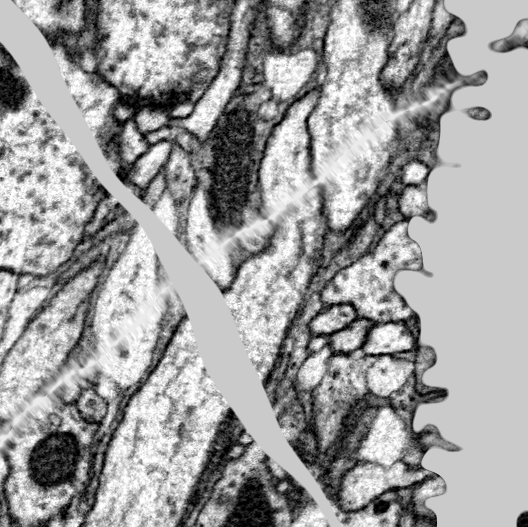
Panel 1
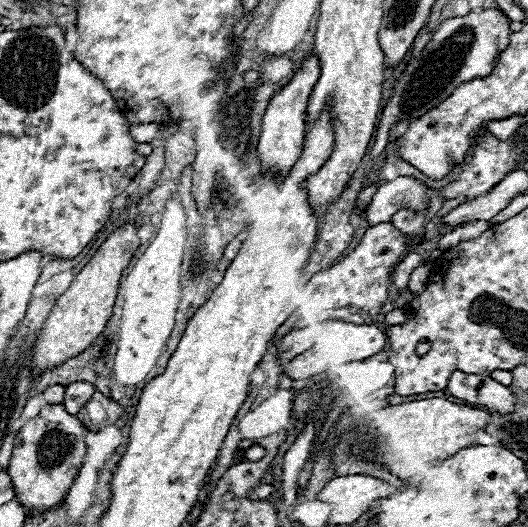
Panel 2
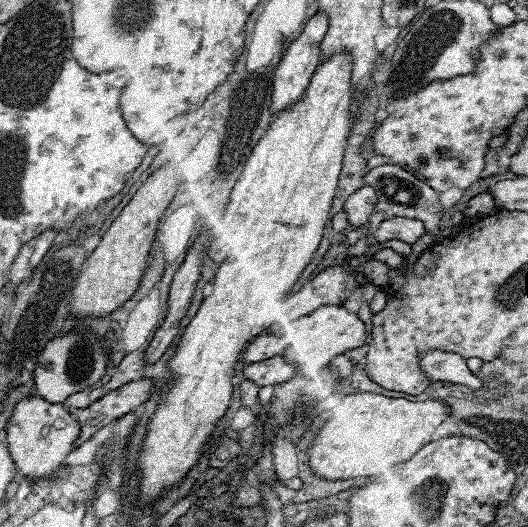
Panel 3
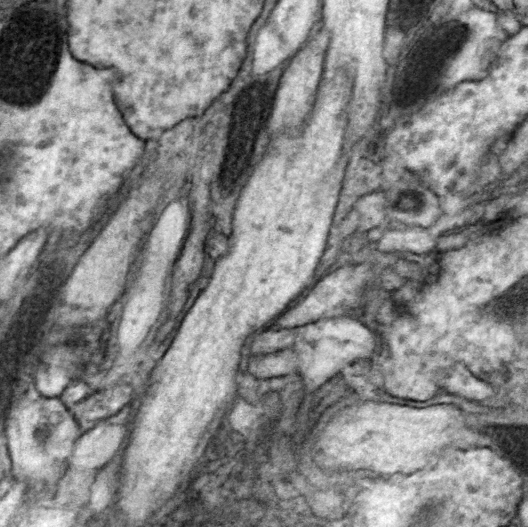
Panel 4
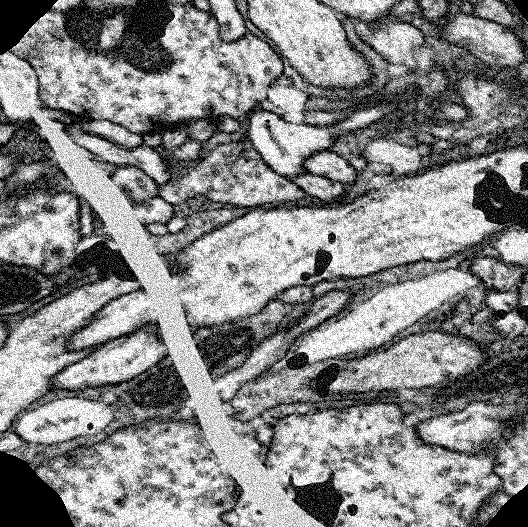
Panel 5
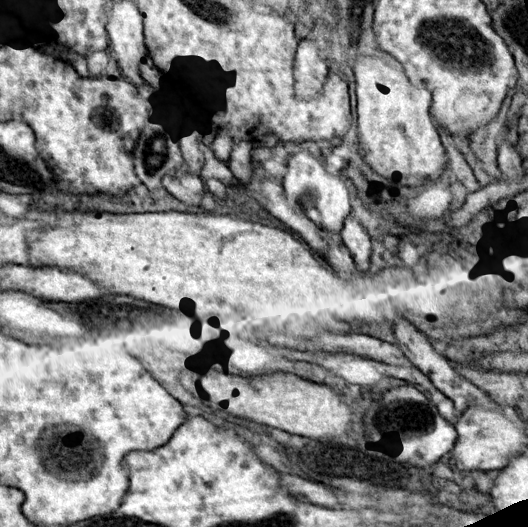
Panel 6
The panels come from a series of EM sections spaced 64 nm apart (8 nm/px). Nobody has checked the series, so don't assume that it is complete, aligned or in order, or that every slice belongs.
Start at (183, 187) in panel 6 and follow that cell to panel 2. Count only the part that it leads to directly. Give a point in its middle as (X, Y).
(404, 192)

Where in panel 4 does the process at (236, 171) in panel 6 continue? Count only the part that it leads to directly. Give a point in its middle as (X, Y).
(388, 279)

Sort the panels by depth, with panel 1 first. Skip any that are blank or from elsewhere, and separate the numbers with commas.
1, 2, 5, 4, 3, 6

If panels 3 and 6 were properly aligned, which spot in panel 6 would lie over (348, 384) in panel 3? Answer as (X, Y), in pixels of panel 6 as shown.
(355, 145)

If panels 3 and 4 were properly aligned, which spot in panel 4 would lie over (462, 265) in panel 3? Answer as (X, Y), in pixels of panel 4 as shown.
(466, 272)

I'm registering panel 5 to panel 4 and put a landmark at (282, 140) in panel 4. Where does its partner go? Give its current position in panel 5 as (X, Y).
(151, 345)

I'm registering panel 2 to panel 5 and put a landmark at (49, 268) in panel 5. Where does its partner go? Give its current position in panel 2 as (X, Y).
(403, 125)

